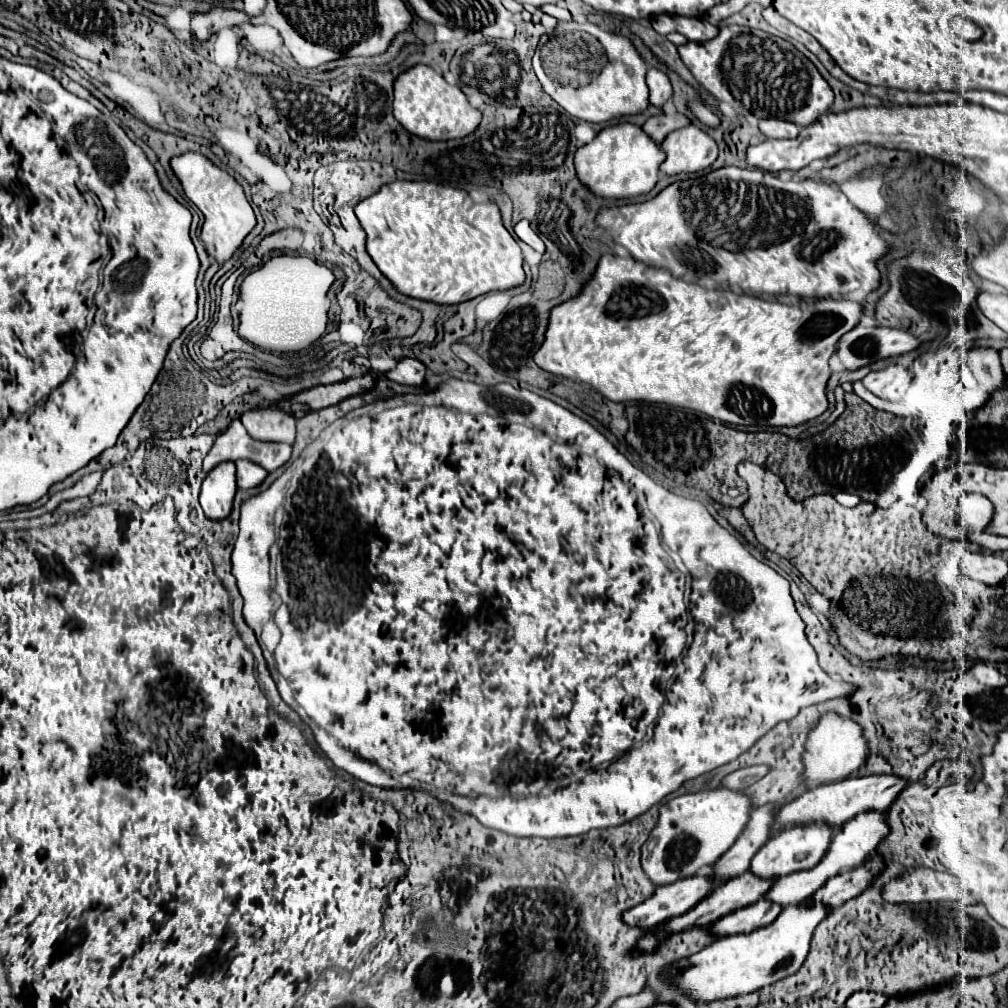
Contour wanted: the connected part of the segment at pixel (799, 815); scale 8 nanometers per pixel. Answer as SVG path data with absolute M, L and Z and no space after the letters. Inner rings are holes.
M881 774L881 776L857 776L857 778L847 778L835 784L827 784L827 786L817 786L813 790L807 790L805 794L801 794L799 798L795 798L793 802L787 802L775 818L773 830L779 832L783 828L795 826L795 824L811 824L811 822L825 822L831 824L835 828L843 826L847 820L851 820L853 816L857 816L859 812L865 810L887 810L891 806L891 802L897 800L897 794L901 794L901 788L907 788L905 778L897 778L893 774Z

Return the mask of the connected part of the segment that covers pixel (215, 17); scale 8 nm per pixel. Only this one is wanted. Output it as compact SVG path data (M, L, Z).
M213 8L209 14L193 14L191 20L191 32L195 34L197 40L205 42L213 34L217 34L221 28L231 28L231 26L241 26L247 22L247 16L243 12L235 10L221 10Z

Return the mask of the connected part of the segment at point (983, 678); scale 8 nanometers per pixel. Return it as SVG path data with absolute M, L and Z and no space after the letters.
M977 662L973 668L971 668L973 676L985 684L985 686L991 686L991 688L1001 688L1007 684L1007 678L997 670L993 668L991 664L985 664L985 662Z

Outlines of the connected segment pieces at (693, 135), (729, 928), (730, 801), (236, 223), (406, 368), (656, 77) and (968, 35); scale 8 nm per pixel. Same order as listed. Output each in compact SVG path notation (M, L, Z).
M693 124L671 132L663 140L661 150L665 152L661 172L667 176L679 174L679 172L705 170L717 158L715 140Z
M759 900L753 906L735 910L733 914L727 914L725 918L717 920L713 924L713 934L715 936L731 936L731 934L741 934L741 932L751 932L763 926L769 926L783 908L779 904L769 902L769 900Z
M725 786L669 800L659 808L659 820L649 834L649 840L643 844L643 870L657 886L697 874L701 868L717 862L717 858L733 846L733 840L739 838L749 822L751 810L753 800L745 792L729 790Z
M187 152L183 156L175 156L171 160L171 168L173 168L175 176L181 182L185 196L205 216L203 230L201 230L199 238L203 240L207 254L213 256L219 266L223 266L223 262L227 262L235 254L235 250L243 244L245 236L257 224L255 212L253 212L251 204L245 198L243 186L231 174L227 174L221 168L217 168L213 162L209 162L205 156L197 154L197 152Z
M405 358L397 364L397 368L385 372L385 376L391 378L393 382L409 384L409 386L423 386L425 374L427 374L427 366L419 360L413 360L413 358Z
M649 68L647 72L647 86L649 86L649 104L663 108L665 102L671 98L671 82L665 72Z
M957 16L957 18L953 18L951 26L953 26L955 34L959 34L961 38L965 38L965 40L969 40L969 42L973 42L973 40L979 40L979 38L983 36L983 30L981 30L977 24L973 24L971 20L963 18L963 16Z

